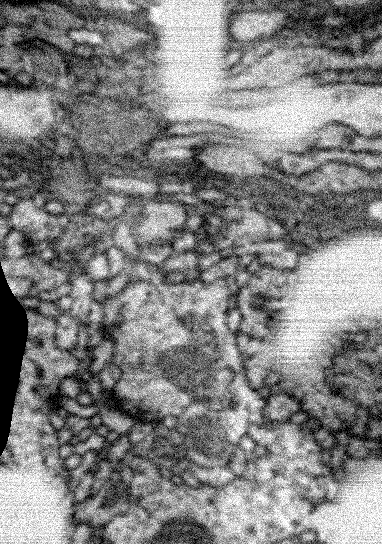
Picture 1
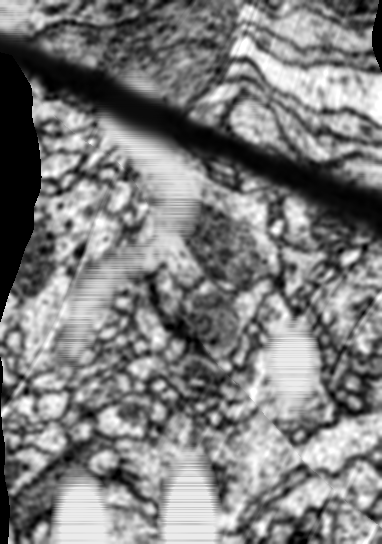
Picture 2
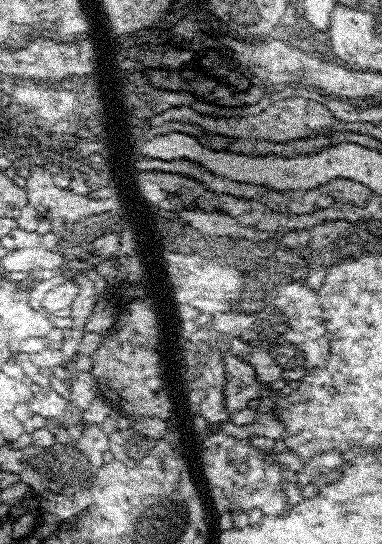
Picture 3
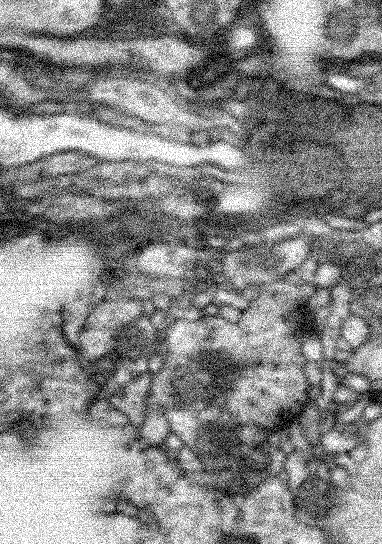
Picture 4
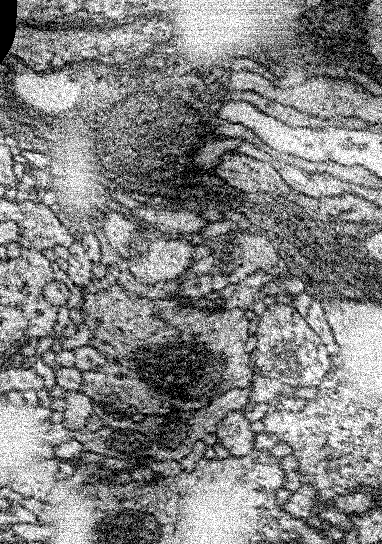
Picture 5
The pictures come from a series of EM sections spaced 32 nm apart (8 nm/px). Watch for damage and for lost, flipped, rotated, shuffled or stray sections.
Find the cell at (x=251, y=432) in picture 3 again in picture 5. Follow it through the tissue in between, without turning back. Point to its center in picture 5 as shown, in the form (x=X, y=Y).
(x=265, y=442)

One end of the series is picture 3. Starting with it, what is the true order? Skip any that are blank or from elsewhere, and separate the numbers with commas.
3, 4, 1, 2, 5

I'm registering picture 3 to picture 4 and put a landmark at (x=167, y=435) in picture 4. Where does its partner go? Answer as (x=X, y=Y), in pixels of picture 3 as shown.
(x=204, y=419)

